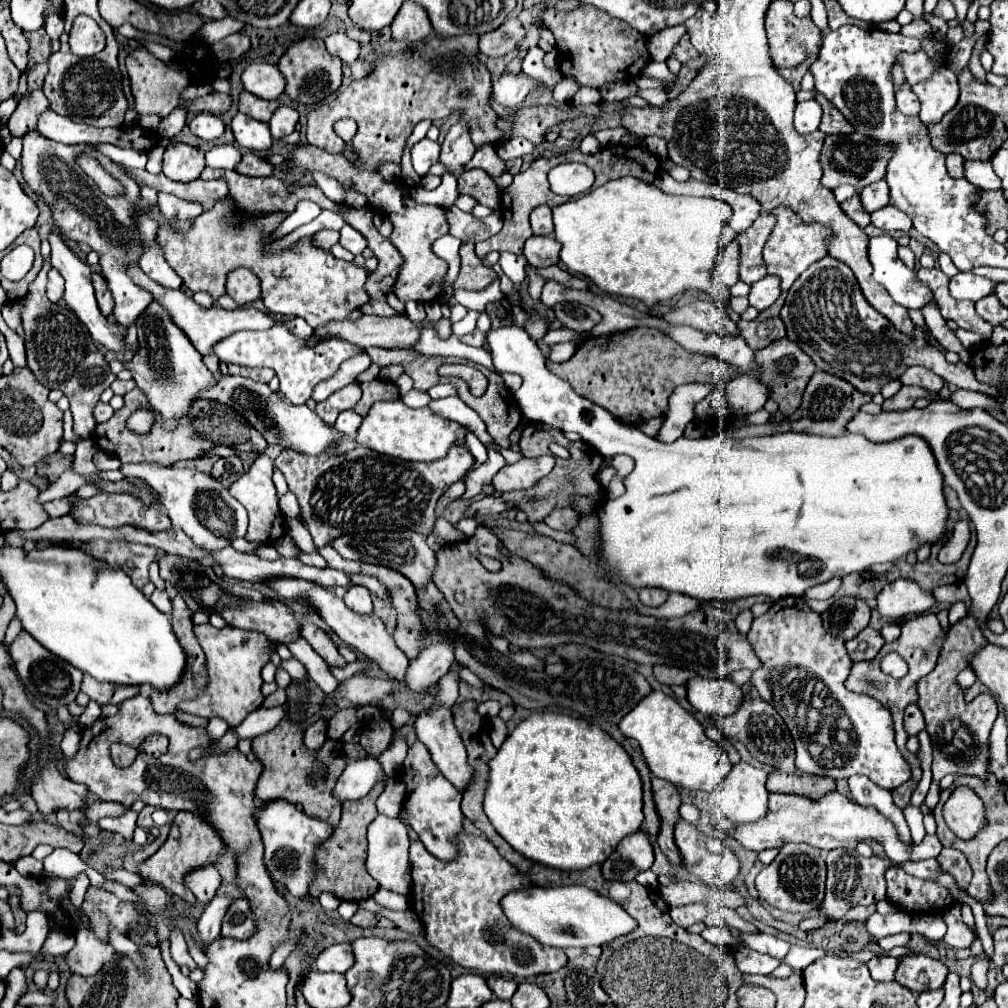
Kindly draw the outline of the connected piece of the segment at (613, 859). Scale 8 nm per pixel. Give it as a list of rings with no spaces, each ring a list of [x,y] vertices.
[[[636,832],[626,836],[610,858],[602,864],[602,874],[606,880],[630,882],[640,872],[648,870],[654,864],[654,852],[650,840],[644,832]]]

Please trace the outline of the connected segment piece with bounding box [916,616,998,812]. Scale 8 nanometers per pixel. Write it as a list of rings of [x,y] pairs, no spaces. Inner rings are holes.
[[[972,616],[962,618],[952,626],[952,638],[946,640],[942,654],[938,658],[936,668],[926,676],[920,678],[916,684],[918,692],[918,708],[922,710],[926,718],[926,730],[932,738],[934,746],[934,760],[932,760],[932,784],[926,794],[926,806],[932,812],[938,804],[940,796],[940,778],[946,774],[974,774],[980,778],[986,778],[988,772],[988,734],[990,728],[998,716],[998,704],[990,694],[982,694],[982,700],[974,700],[970,704],[964,702],[962,688],[956,682],[958,672],[964,670],[964,664],[970,664],[970,656],[976,654],[976,650],[984,648],[988,640],[984,638],[978,620]],[[954,722],[954,732],[942,732],[946,730],[946,724]]]

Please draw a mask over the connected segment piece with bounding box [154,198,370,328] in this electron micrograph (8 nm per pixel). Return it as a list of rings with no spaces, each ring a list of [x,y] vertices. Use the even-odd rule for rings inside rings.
[[[230,198],[218,202],[212,210],[202,212],[194,226],[182,234],[170,228],[170,224],[162,218],[162,214],[154,212],[154,218],[160,222],[158,244],[166,254],[166,262],[176,270],[176,274],[184,280],[184,286],[192,292],[206,290],[214,298],[224,294],[224,284],[228,272],[236,268],[248,268],[262,282],[262,298],[264,306],[272,314],[284,316],[300,316],[312,328],[326,326],[332,320],[350,318],[354,308],[364,306],[370,296],[364,290],[366,278],[370,272],[356,262],[346,262],[334,258],[330,252],[314,248],[306,242],[296,242],[282,254],[266,254],[262,236],[268,236],[288,214],[270,214],[262,218],[250,218],[238,230],[234,224],[242,222],[242,218],[234,212]]]

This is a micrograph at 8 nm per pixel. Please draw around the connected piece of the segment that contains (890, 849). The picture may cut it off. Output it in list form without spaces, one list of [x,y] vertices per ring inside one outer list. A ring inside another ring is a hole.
[[[830,792],[818,802],[812,802],[802,796],[770,794],[768,816],[764,820],[758,820],[756,824],[736,826],[734,838],[744,848],[754,850],[754,852],[762,852],[766,848],[776,848],[776,846],[782,846],[784,842],[806,842],[806,844],[822,848],[822,850],[854,848],[860,840],[874,838],[884,846],[886,856],[894,862],[938,858],[938,852],[940,852],[938,836],[928,836],[928,834],[924,836],[922,844],[914,844],[912,850],[906,850],[888,818],[884,818],[876,808],[864,808],[838,792]]]

